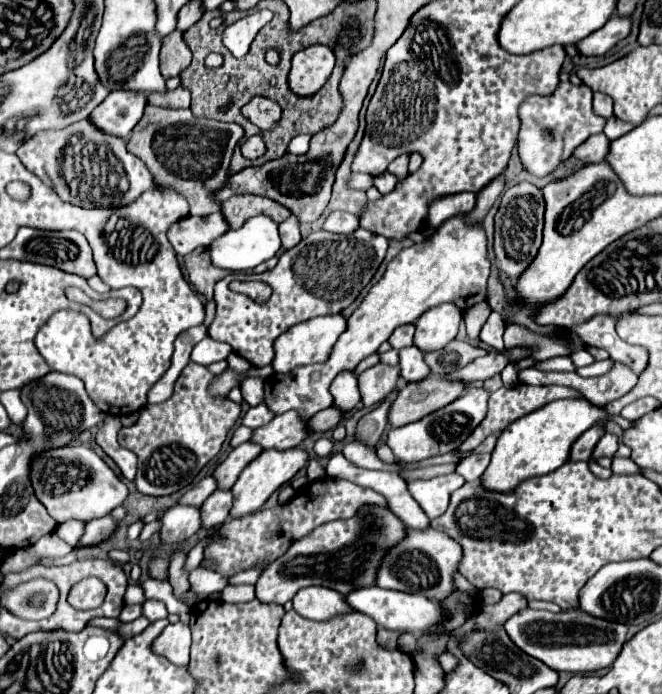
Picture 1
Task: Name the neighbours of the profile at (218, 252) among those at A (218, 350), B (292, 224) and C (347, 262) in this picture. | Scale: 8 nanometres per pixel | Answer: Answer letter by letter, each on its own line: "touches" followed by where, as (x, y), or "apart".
A: apart
B: touches (279, 236)
C: touches (236, 271)

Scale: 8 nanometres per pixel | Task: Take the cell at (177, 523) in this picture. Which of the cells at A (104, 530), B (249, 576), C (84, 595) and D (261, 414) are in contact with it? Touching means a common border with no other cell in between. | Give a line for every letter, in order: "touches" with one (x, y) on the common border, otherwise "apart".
A: apart
B: apart
C: apart
D: apart

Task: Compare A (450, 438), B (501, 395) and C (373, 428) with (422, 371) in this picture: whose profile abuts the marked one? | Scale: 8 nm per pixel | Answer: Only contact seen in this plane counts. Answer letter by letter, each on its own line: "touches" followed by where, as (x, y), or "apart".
A: apart
B: apart
C: apart

